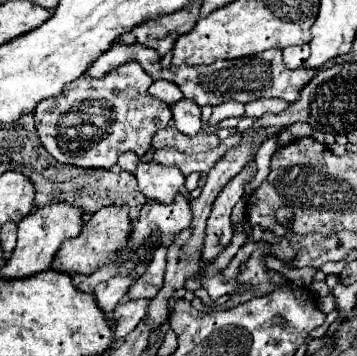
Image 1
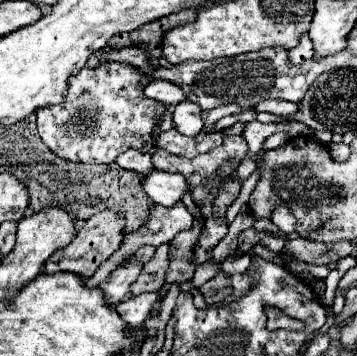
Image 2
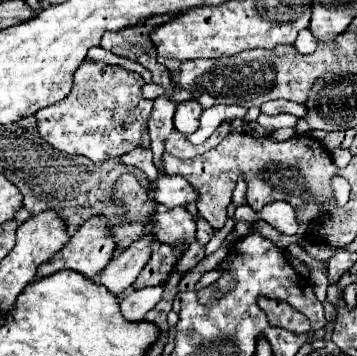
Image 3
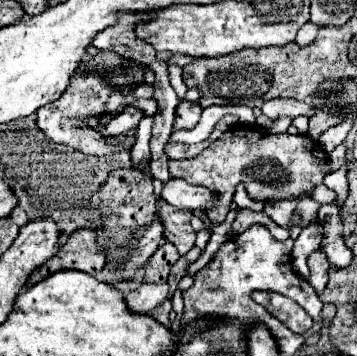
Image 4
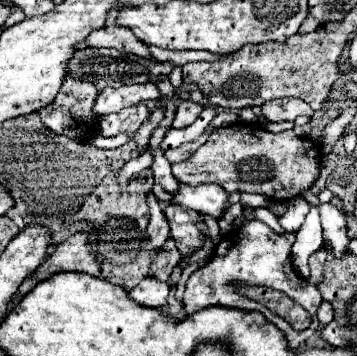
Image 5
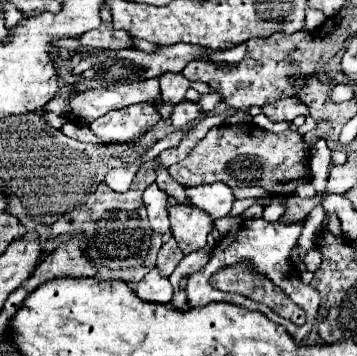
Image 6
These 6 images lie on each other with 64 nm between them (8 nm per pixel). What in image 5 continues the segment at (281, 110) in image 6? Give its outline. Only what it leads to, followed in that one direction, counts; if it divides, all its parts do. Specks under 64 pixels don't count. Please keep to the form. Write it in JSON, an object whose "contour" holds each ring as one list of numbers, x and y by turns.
{"contour":[[282,98,266,102,262,106,262,114,270,122,292,122,296,116,312,116,314,110,300,98]]}

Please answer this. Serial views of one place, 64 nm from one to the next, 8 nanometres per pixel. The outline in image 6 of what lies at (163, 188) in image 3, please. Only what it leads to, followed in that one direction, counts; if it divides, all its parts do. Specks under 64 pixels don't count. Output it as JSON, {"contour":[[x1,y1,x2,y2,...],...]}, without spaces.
{"contour":[[214,182,214,184,204,184,196,188,188,188,188,198,192,204,204,212,208,212,214,218,222,218,230,214,230,208,234,204,234,192,226,184]]}

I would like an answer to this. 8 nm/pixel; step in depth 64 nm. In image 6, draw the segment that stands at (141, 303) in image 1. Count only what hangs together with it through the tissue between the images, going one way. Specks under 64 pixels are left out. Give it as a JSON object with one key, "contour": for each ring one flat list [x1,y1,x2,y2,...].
{"contour":[[152,268,140,282,132,284,132,288,136,288,134,292,148,302,162,302,168,304,172,300,172,284,166,276,160,276,158,268]]}

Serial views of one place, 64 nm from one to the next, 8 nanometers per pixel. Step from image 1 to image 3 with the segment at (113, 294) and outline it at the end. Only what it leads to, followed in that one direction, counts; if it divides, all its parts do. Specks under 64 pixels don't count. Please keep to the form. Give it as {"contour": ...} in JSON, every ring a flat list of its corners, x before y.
{"contour":[[142,234,118,258,114,256,110,260,110,264,100,274,100,284,104,284,114,294,120,294,128,286,132,286,136,276,142,272,142,268,150,260,152,244,156,244,154,236]]}

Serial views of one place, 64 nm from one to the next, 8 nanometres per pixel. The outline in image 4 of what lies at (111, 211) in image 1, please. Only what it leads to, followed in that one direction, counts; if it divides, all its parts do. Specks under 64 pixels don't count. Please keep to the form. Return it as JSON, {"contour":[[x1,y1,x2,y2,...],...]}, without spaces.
{"contour":[[88,222,84,228,76,230,46,264,32,272,32,278,28,278,26,282,26,288,38,284,40,280,48,278,58,270,80,270,90,276,96,276,104,268,104,264,106,254,96,246,94,224]]}

